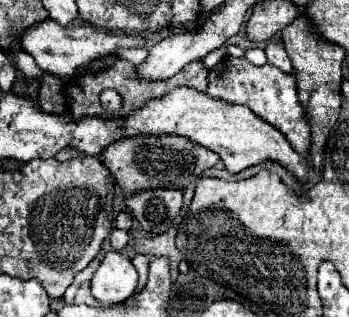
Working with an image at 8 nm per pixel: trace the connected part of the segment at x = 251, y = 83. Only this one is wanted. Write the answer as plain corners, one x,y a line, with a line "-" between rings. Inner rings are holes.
224,57
214,69
210,69
206,93
210,97
224,99
228,103
238,103
238,105
250,107
254,115
258,115
260,119
264,119
266,123
276,127
288,139
288,143
294,147
296,153
300,153
302,157
308,155
310,127
308,127
304,109
296,95
294,75
286,75
272,65
262,65
262,67
252,65
246,57
240,57
240,59

